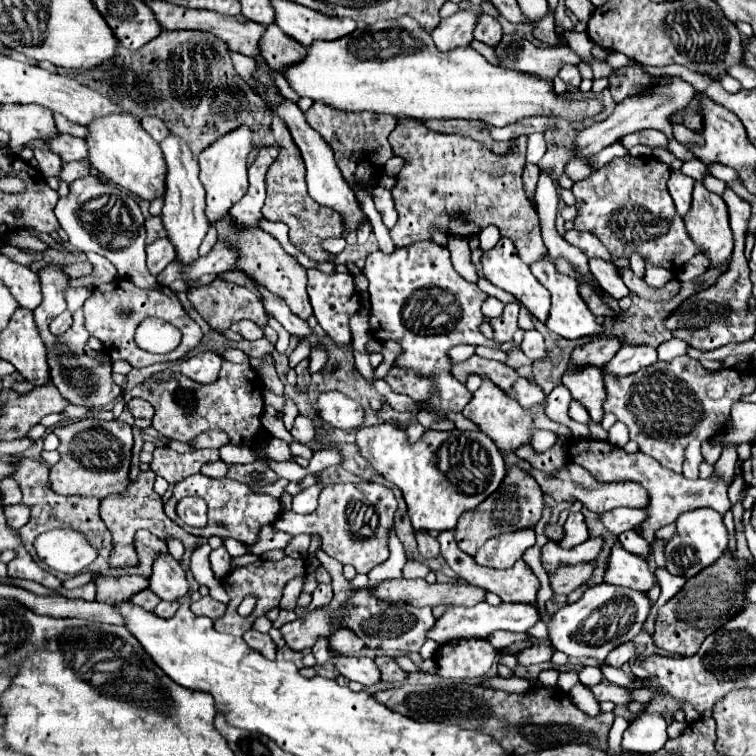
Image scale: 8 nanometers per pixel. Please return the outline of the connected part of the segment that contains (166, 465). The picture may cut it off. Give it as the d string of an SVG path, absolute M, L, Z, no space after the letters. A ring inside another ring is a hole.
M155 448L153 452L153 462L151 462L151 470L157 476L163 476L169 484L177 484L183 478L197 474L199 468L207 462L215 462L219 460L219 452L217 450L197 450L197 452L185 452L179 454L171 448Z

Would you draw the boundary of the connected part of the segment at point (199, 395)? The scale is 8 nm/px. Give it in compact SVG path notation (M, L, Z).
M223 362L217 382L207 384L207 386L195 384L191 378L187 378L183 374L175 374L169 380L161 380L161 382L145 380L129 392L125 392L117 400L113 414L119 416L125 408L125 404L133 397L151 402L155 408L153 428L173 440L179 440L179 442L189 442L205 430L219 428L231 436L231 444L251 448L263 430L263 426L261 426L261 414L265 408L263 384L261 384L259 374L253 370L251 362L239 362L239 364Z

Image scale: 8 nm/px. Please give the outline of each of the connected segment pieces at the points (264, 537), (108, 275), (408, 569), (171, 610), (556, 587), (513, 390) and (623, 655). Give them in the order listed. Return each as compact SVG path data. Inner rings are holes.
M265 526L261 532L259 532L259 540L253 544L253 546L247 546L247 550L251 552L251 554L257 554L257 556L261 556L263 552L267 552L267 550L273 550L273 548L285 548L289 542L291 542L291 534L287 534L287 532L281 532L281 530L277 530L277 528L273 528L273 526Z
M91 254L89 262L93 264L91 274L81 276L81 278L69 278L71 286L99 286L99 284L105 284L105 282L111 282L111 280L119 278L119 274L111 266L111 262L101 258L99 254Z
M407 562L403 568L403 578L425 578L431 572L431 568L423 562Z
M159 602L151 612L153 612L155 616L159 616L159 618L171 618L171 616L177 612L177 608L179 608L179 602L175 602L175 604Z
M581 562L575 566L561 564L555 572L549 574L549 584L557 596L569 596L577 588L585 586L591 580L595 562Z
M517 378L515 384L509 390L505 390L505 394L515 398L523 408L531 408L545 398L543 390L537 384L531 384L527 378Z
M627 642L627 644L621 644L619 648L611 650L609 656L607 656L607 664L613 666L613 668L621 668L623 664L627 664L631 660L631 656L635 654L635 644L633 642Z

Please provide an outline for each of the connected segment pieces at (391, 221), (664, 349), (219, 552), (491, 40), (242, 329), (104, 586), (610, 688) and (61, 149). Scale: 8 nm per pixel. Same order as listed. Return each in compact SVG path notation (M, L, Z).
M375 186L373 190L371 190L371 198L373 198L373 202L375 202L375 208L377 208L377 212L381 214L381 218L383 218L383 224L387 226L387 228L393 228L395 224L397 224L397 210L395 210L395 200L393 200L393 196L391 196L391 190L387 190L385 186Z
M671 338L671 340L657 346L657 356L659 356L659 360L669 362L669 360L673 360L677 356L685 356L685 350L687 350L687 344L683 340Z
M223 546L213 550L209 560L211 560L211 568L213 568L217 580L221 580L223 576L227 576L227 572L231 572L231 556Z
M481 14L481 20L479 20L477 28L475 28L475 40L483 42L483 44L487 44L491 48L495 48L501 42L501 36L503 36L501 24L493 16Z
M249 320L231 324L231 330L237 332L237 334L241 334L245 340L257 340L257 338L263 338L263 332L259 332L259 328L255 328L255 324L251 324Z
M121 576L121 578L97 578L97 600L117 604L129 600L135 592L149 586L147 578L141 576Z
M597 684L597 686L591 686L591 692L595 694L595 698L597 698L599 702L611 700L611 702L623 704L623 706L627 706L629 702L633 702L631 690L629 690L629 688L615 686L615 684Z
M55 136L55 140L47 140L47 148L53 150L55 154L61 156L63 162L75 162L75 160L87 160L89 158L89 150L87 150L87 142L73 138L73 136Z

